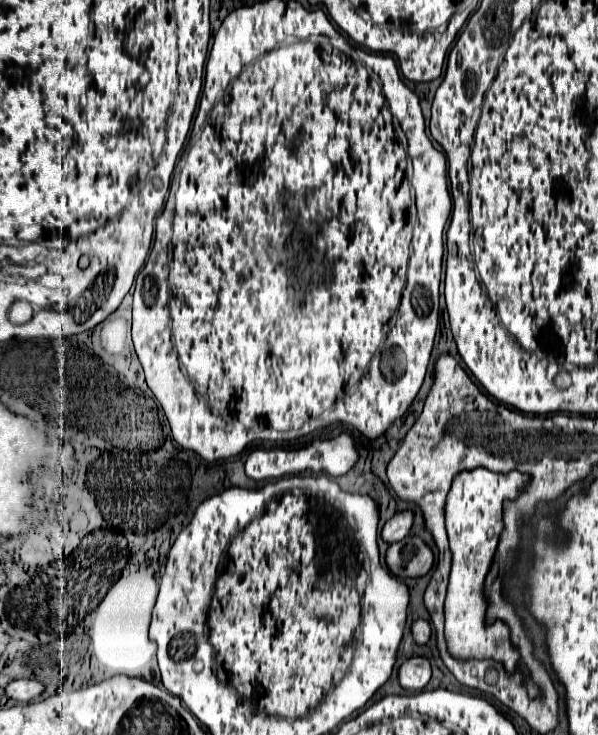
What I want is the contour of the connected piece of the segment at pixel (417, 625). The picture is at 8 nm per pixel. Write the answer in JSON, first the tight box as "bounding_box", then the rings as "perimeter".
{"bounding_box":[411,619,431,645],"perimeter":[[[417,619],[411,627],[411,633],[413,633],[413,639],[415,643],[419,645],[425,645],[429,639],[431,639],[431,625],[425,621],[425,619]]]}

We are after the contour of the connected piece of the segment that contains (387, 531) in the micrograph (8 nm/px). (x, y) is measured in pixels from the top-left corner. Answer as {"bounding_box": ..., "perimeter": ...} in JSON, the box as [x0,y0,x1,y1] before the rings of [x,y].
{"bounding_box":[383,511,413,543],"perimeter":[[[399,511],[395,513],[383,527],[383,539],[387,543],[393,543],[393,541],[401,541],[409,531],[411,531],[411,525],[413,525],[413,511]]]}

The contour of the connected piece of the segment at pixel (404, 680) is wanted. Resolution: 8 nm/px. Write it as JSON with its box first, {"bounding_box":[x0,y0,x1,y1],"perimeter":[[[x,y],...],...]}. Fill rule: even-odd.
{"bounding_box":[399,657,431,691],"perimeter":[[[427,657],[407,659],[399,669],[399,683],[403,689],[421,691],[431,679],[431,663]]]}

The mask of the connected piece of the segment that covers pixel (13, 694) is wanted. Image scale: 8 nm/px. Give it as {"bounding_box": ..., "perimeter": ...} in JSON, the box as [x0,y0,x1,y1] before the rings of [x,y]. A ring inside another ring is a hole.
{"bounding_box":[7,679,45,703],"perimeter":[[[17,679],[7,685],[7,697],[21,701],[21,703],[35,701],[43,691],[45,691],[43,683],[39,683],[35,679]]]}

